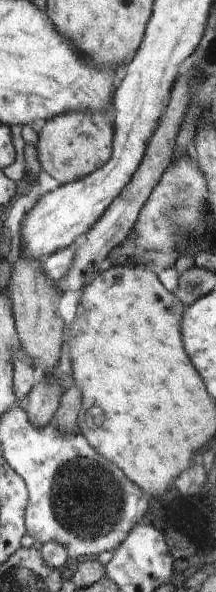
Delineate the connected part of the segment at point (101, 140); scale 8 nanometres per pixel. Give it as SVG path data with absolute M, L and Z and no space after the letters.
M69 111L53 116L38 132L36 148L42 170L58 180L60 185L85 178L109 162L113 154L114 131L112 113Z

